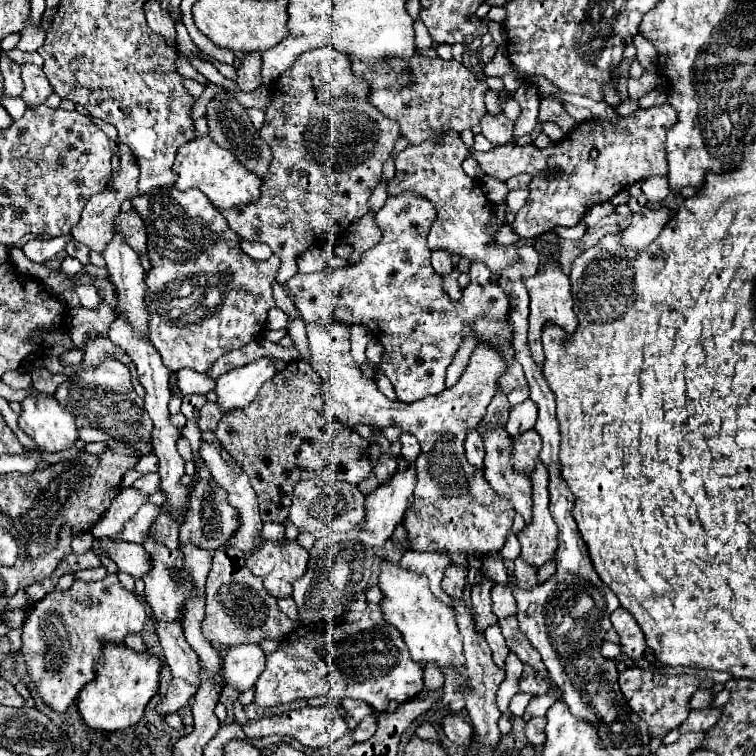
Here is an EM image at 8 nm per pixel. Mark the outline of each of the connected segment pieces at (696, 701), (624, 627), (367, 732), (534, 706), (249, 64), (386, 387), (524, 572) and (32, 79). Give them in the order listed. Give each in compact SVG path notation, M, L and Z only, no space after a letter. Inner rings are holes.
M700 688L700 690L694 692L694 696L690 700L690 706L692 708L708 708L712 704L712 700L714 700L714 690Z
M620 606L618 610L612 612L610 620L612 620L612 626L616 628L616 632L620 634L622 652L634 660L640 660L644 656L646 642L644 642L644 632L638 626L638 622L634 620L634 616L626 608Z
M372 712L370 716L366 716L366 718L358 724L358 730L352 732L354 740L356 740L356 742L364 742L364 740L368 740L370 736L374 736L376 726L378 726L378 712Z
M554 686L548 694L544 694L544 696L536 696L536 698L528 704L526 714L530 714L530 716L544 716L546 710L548 710L560 696L562 696L562 690L560 690L558 686Z
M250 52L242 58L242 66L238 68L238 78L236 78L236 84L242 92L252 92L262 84L260 66L262 66L262 60L258 52Z
M374 365L374 372L376 372L378 381L377 381L377 385L378 388L381 390L381 392L390 400L392 401L396 401L397 400L397 396L396 393L394 391L394 388L390 382L390 380L388 380L388 378L386 378L386 376L384 375L384 372L382 372L382 370L380 370L380 368L378 368L378 365Z
M522 558L514 560L514 574L518 580L518 588L526 590L526 588L534 588L538 584L538 568L528 568L530 564L526 564Z
M22 64L22 80L24 80L22 100L26 102L26 106L38 106L52 94L46 74L42 72L42 68L34 64Z

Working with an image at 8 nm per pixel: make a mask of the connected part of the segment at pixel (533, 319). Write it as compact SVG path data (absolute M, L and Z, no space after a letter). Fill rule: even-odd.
M552 258L548 260L532 278L526 278L524 280L526 288L528 288L528 294L530 294L530 316L528 316L528 322L530 322L530 328L528 328L528 346L532 350L532 356L538 364L544 362L544 352L542 352L542 340L540 340L540 332L542 332L542 326L544 322L554 322L558 326L564 328L564 332L572 334L576 330L576 324L578 324L578 318L576 314L572 312L572 294L570 294L570 280L568 276L564 274L564 270L560 268L558 260Z

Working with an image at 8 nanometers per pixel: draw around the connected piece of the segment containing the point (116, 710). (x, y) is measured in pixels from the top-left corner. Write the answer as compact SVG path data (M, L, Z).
M106 644L106 648L102 648L102 660L98 660L94 680L90 684L86 684L82 688L82 692L78 694L78 710L84 718L84 722L92 730L104 730L104 732L116 732L116 730L124 730L128 726L134 726L144 716L146 704L158 692L160 668L162 668L160 660L148 652L136 652L124 644Z

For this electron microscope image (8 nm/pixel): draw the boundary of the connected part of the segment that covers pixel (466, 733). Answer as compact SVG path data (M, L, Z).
M448 714L444 720L442 720L442 730L446 734L446 738L462 748L468 748L470 746L470 738L472 738L472 724L462 720L460 716L456 714Z

